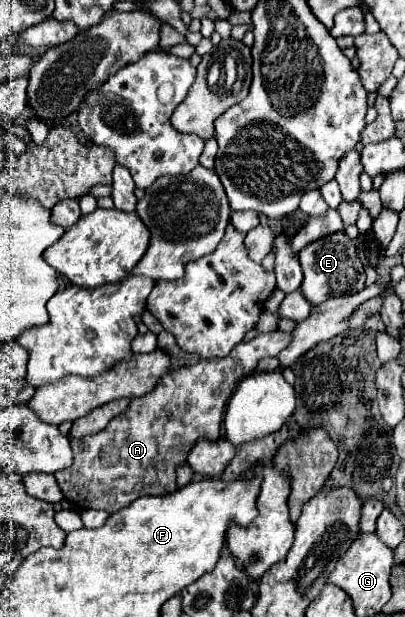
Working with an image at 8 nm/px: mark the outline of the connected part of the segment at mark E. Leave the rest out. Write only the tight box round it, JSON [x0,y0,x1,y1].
[299,232,365,306]

